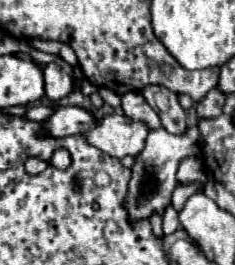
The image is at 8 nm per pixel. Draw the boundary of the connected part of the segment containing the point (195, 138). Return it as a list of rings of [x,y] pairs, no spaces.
[[[196,126],[188,128],[186,134],[174,136],[166,132],[164,128],[152,130],[148,134],[144,150],[136,156],[136,162],[132,166],[132,180],[128,186],[128,198],[126,198],[126,208],[130,212],[130,220],[140,220],[140,218],[150,218],[152,212],[164,214],[164,208],[170,204],[172,192],[178,184],[176,180],[176,170],[182,158],[198,154],[202,146],[202,136]]]

